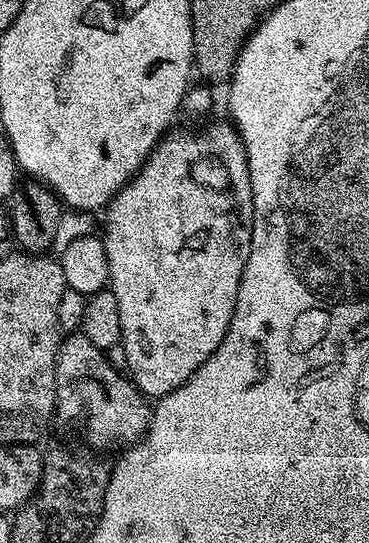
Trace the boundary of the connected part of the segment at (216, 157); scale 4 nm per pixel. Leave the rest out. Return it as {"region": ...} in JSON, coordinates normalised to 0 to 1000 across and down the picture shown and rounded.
{"region":[[[618,221],[577,223],[558,238],[491,238],[461,241],[425,262],[409,285],[388,300],[388,308],[369,319],[360,331],[341,337],[314,355],[282,387],[285,468],[295,494],[293,538],[312,543],[312,558],[322,562],[322,602],[328,604],[325,641],[339,643],[339,672],[347,692],[363,709],[404,735],[450,731],[474,720],[550,667],[588,645],[593,632],[615,617],[615,602],[631,586],[637,558],[648,543],[648,521],[659,514],[659,492],[669,492],[669,477],[680,470],[680,440],[686,438],[686,361],[680,359],[680,322],[664,273],[653,252]]]}

